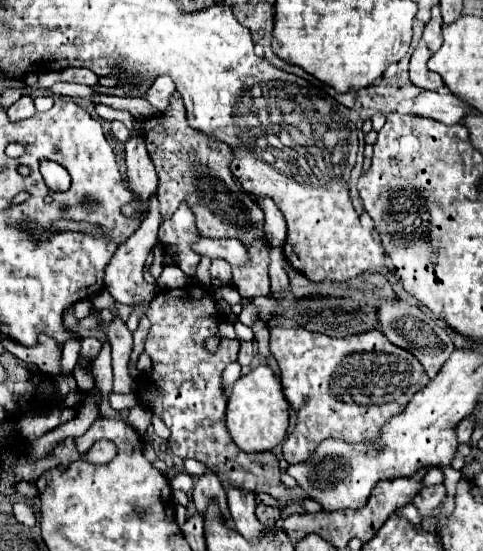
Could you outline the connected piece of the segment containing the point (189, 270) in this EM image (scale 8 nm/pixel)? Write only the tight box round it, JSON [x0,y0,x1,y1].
[159,202,201,276]

